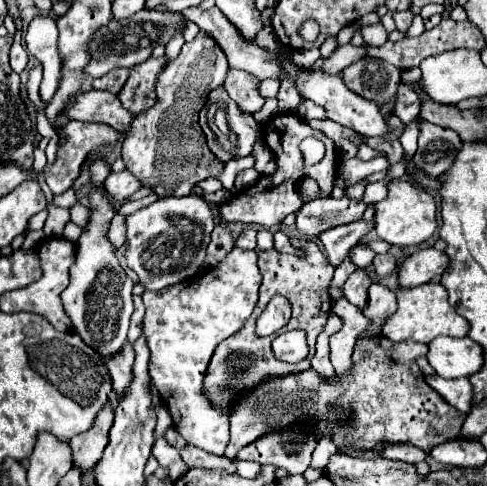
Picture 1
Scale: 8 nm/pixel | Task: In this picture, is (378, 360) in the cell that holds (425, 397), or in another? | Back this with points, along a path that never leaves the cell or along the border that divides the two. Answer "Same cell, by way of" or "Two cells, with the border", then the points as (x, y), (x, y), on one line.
Same cell, by way of (408, 380)

